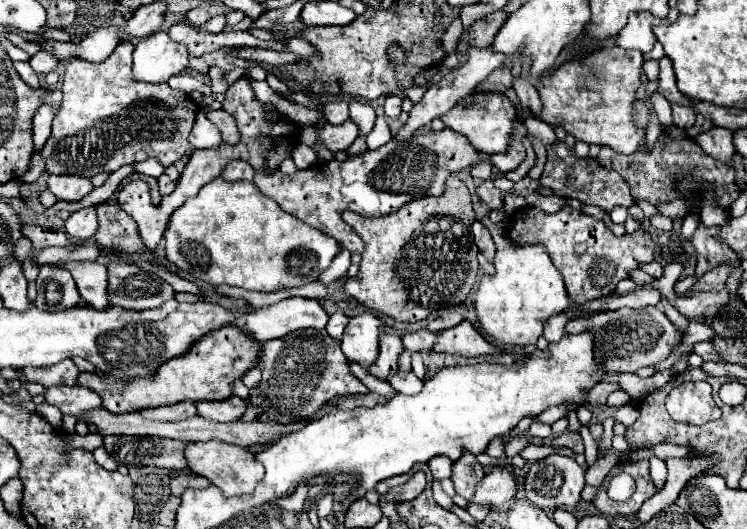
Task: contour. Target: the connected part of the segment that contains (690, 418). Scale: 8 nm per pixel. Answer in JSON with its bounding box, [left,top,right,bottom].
[667,381,721,426]

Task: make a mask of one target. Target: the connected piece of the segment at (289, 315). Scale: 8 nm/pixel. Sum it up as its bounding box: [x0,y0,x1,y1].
[245,298,329,342]

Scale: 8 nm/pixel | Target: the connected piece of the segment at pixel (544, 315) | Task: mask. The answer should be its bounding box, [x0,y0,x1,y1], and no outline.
[475,218,571,346]

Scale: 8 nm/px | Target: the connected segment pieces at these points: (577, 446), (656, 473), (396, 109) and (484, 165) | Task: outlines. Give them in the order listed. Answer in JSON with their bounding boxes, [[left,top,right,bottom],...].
[[553,430,585,454],[649,456,667,488],[385,94,401,118],[471,158,493,180]]

